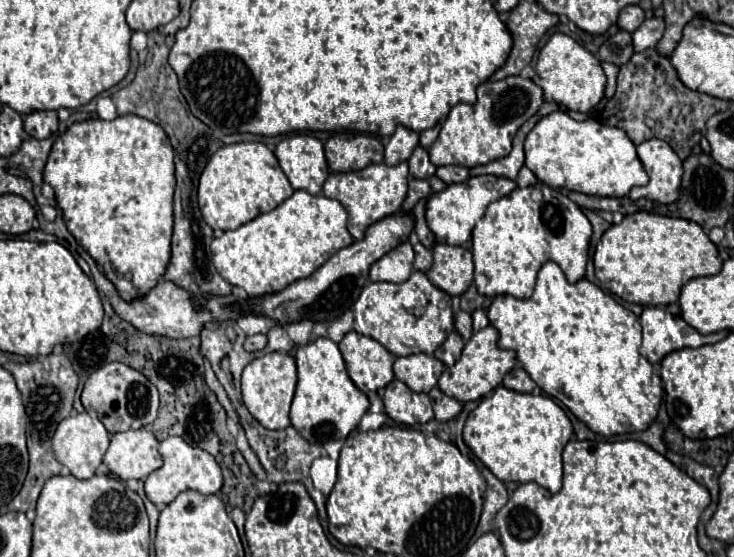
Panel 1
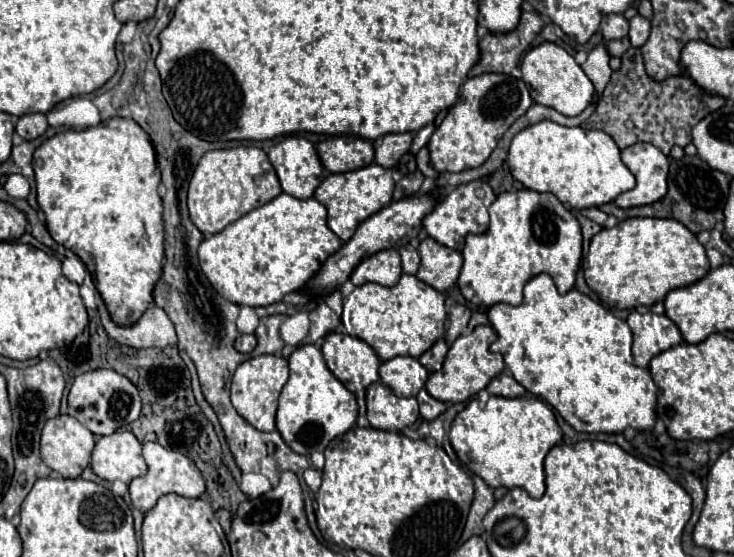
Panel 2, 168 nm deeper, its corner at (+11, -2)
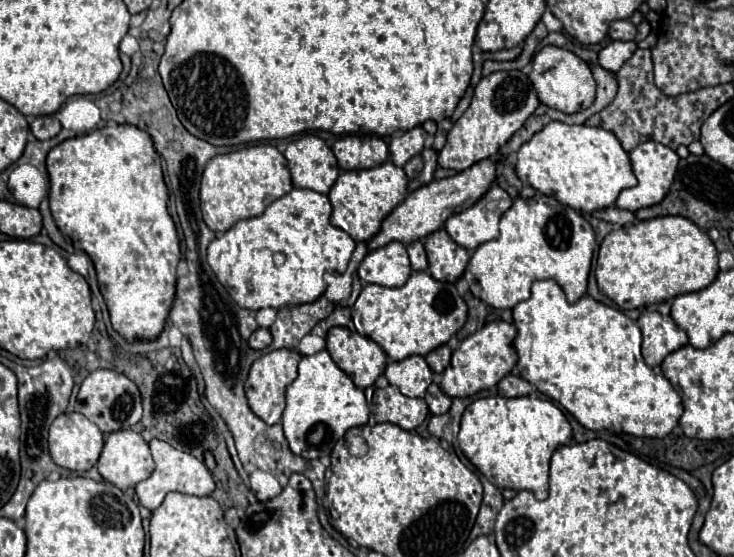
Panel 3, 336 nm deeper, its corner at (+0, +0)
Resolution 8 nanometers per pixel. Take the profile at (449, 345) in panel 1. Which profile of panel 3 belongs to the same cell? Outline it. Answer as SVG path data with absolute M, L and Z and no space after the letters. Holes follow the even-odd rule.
M442 345L442 347L434 349L432 353L428 353L426 361L428 361L428 365L430 365L432 371L442 373L450 365L450 357L452 357L452 349L448 345Z

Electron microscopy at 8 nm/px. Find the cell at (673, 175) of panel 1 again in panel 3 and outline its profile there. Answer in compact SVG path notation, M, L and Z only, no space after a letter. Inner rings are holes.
M644 141L636 149L632 149L630 161L632 161L632 169L634 169L634 175L638 179L638 185L632 187L632 189L624 189L620 193L616 205L620 209L626 209L626 211L636 211L636 209L652 207L652 205L660 203L666 197L666 193L668 193L668 189L674 181L674 175L676 175L676 167L678 167L678 161L680 161L676 151L672 151L666 145L656 143L656 141Z

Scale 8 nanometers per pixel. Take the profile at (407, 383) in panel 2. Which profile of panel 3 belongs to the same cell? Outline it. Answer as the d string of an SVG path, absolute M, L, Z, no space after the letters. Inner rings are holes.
M412 355L402 361L388 363L384 375L406 397L424 397L426 389L432 383L432 369L420 355Z

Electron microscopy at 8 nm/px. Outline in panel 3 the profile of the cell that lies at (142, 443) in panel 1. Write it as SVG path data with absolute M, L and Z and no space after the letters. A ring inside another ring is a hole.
M132 429L110 433L98 459L98 471L104 481L120 489L134 487L154 471L154 459L148 443Z

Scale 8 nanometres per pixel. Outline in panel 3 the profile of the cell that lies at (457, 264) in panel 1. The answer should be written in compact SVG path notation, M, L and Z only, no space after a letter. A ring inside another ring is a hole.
M444 229L430 233L424 241L424 247L428 253L428 265L430 265L428 273L436 281L456 283L462 277L470 261L470 253L460 245L456 245Z

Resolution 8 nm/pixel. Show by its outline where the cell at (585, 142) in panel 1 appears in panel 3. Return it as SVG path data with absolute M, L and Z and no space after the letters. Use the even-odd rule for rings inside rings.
M562 121L548 123L542 131L534 133L516 155L516 173L522 183L532 185L536 191L572 205L580 213L610 207L622 189L638 183L628 153L622 149L614 133L588 125L566 125Z

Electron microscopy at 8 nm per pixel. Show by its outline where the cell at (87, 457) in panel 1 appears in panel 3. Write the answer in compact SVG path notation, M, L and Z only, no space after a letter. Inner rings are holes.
M64 413L50 427L52 461L70 471L88 471L96 465L104 437L82 413Z

